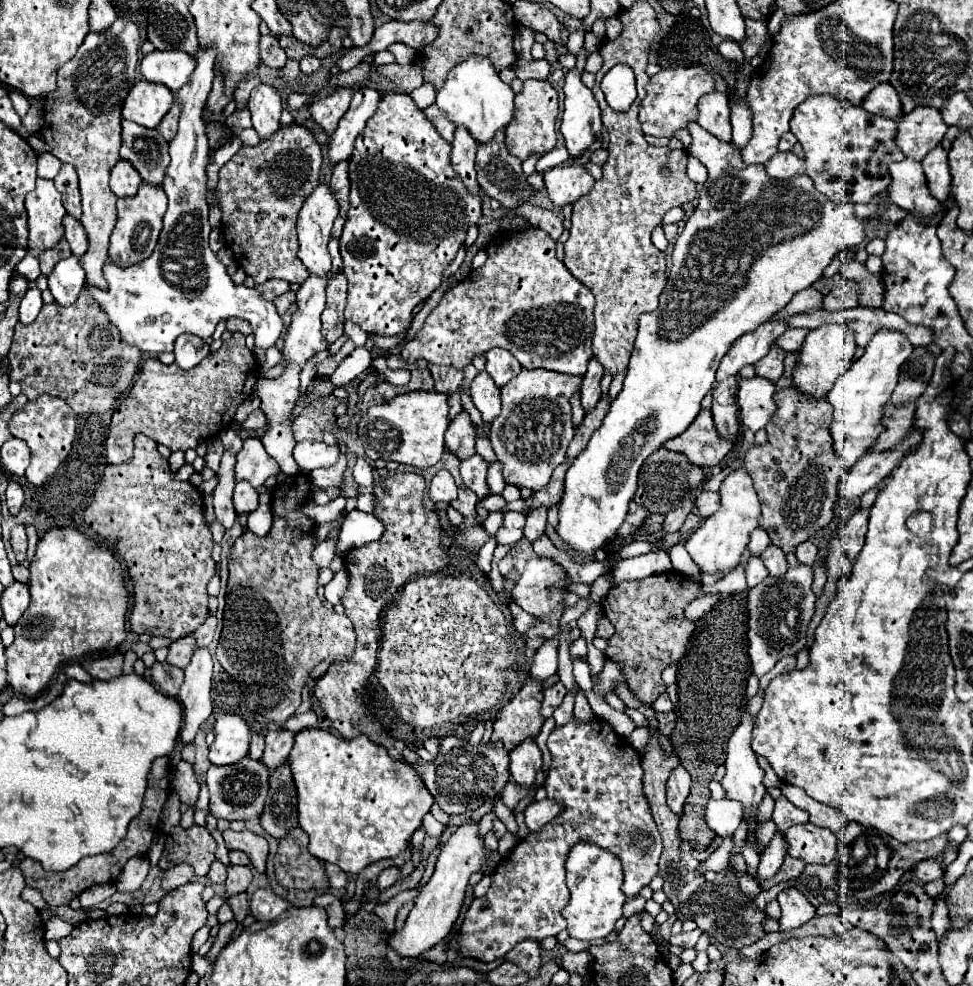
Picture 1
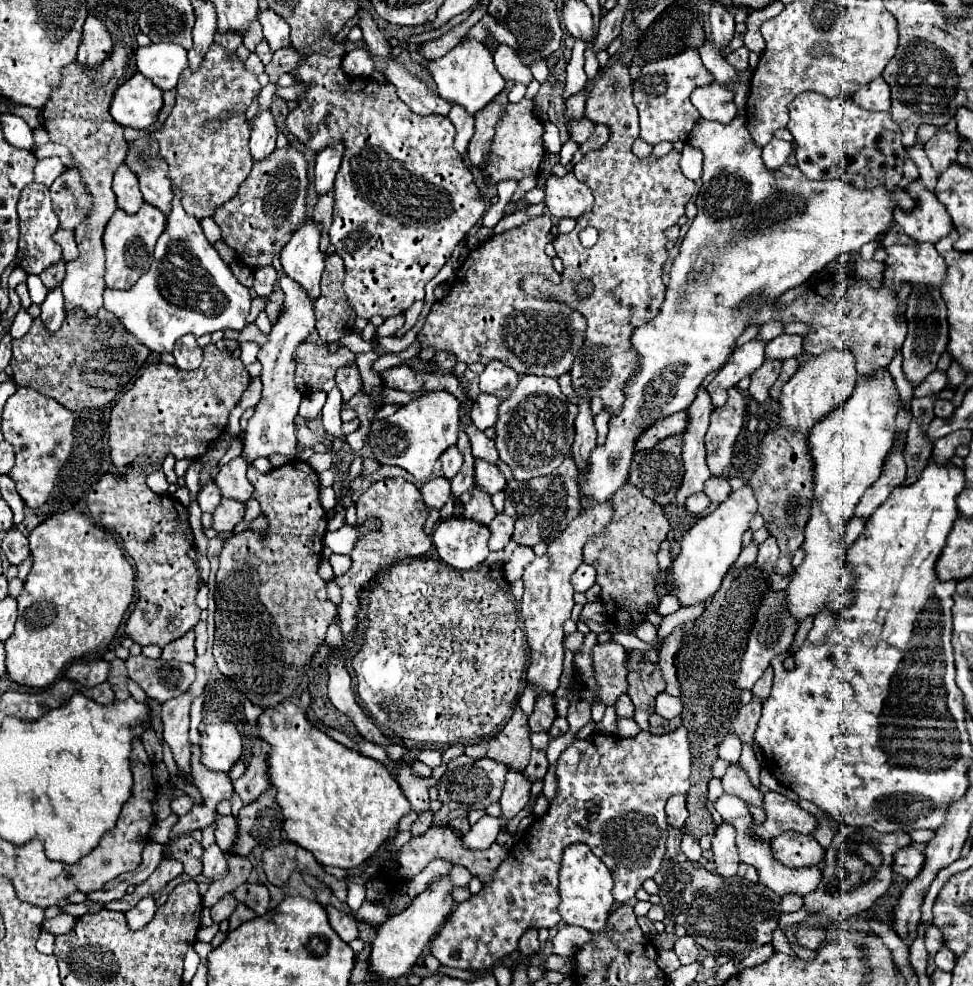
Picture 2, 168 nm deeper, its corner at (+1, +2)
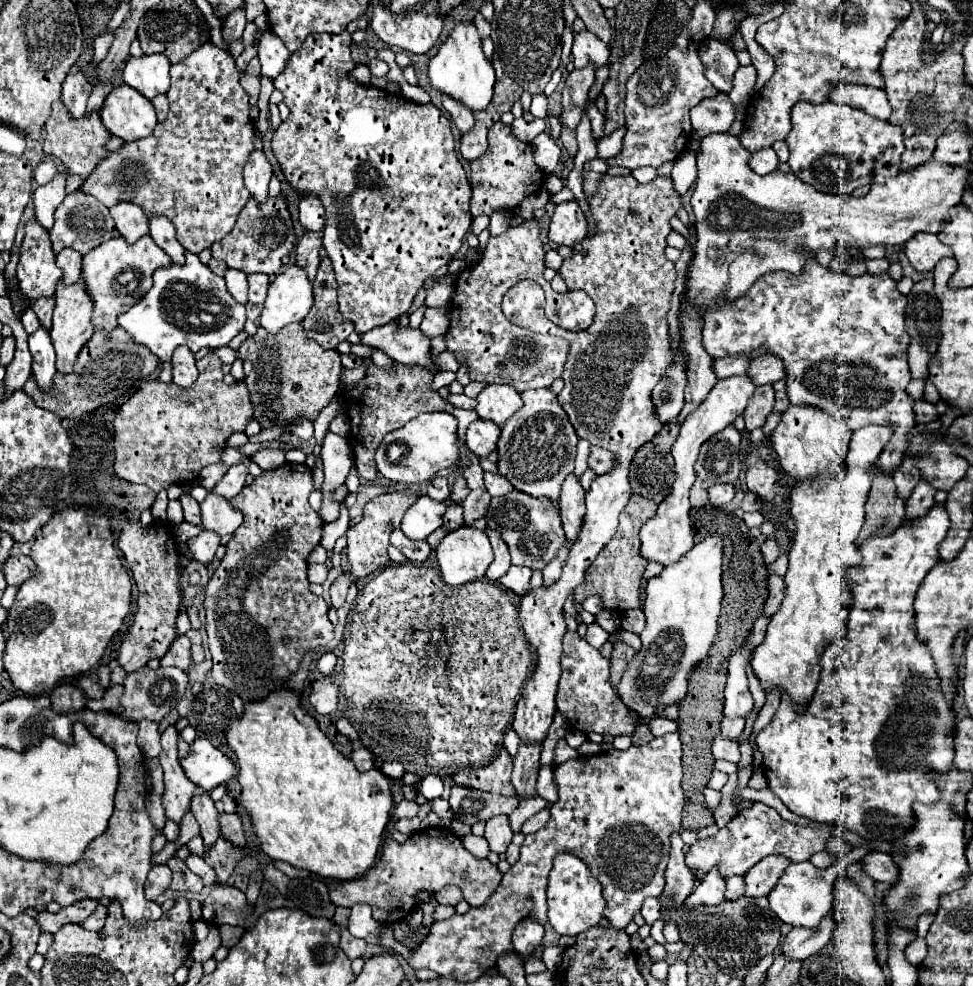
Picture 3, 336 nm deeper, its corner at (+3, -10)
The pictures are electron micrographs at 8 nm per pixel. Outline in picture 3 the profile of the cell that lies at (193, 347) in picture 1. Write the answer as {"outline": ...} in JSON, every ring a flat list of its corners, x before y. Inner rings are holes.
{"outline":[[177,347,173,353,173,383,181,387,191,387,197,379,195,355,187,347]]}

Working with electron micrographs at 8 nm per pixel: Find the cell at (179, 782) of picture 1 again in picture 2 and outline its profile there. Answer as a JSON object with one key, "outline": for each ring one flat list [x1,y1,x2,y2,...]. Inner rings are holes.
{"outline":[[181,795,181,797,177,797,177,799,171,801,171,809,177,815,185,815,187,811,191,811,193,805,195,805,195,799,189,797,189,795]]}

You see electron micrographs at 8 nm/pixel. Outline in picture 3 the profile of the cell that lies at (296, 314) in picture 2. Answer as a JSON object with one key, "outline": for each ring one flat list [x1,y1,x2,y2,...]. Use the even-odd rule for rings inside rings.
{"outline":[[251,459,229,467,229,471,223,475,223,479,219,483,215,483,215,487,211,489,215,495,223,497,223,499,233,499,243,487,245,487,245,477,247,477,247,465]]}

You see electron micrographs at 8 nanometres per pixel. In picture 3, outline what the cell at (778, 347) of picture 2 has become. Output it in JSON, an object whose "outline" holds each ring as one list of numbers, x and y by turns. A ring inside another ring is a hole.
{"outline":[[773,355,755,357,747,369,747,377,755,385,767,385,767,383,781,381,781,379,785,379,783,375,785,375,785,371,783,371,781,363,777,363,777,359,773,359]]}

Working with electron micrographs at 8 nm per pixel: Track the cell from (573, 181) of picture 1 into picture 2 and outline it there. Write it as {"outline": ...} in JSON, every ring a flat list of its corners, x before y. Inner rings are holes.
{"outline":[[573,173,563,177,551,175,545,183,545,205,555,217,575,217,579,219,583,213,591,211,593,195,581,181,575,179]]}

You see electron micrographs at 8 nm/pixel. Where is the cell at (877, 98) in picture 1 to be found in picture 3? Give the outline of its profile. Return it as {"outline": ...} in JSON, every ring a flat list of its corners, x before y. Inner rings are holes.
{"outline":[[841,85,831,93,831,99,843,105,861,109,879,119,889,119,891,115,891,107,889,107,889,101,885,99,883,89,861,87,861,85]]}

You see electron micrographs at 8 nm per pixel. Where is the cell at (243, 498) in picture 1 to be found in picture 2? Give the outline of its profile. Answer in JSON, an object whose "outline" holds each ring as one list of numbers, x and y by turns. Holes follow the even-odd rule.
{"outline":[[223,499,219,507,213,513,213,529,217,533,221,531,233,531,233,527,243,521,245,515,245,503,235,499]]}

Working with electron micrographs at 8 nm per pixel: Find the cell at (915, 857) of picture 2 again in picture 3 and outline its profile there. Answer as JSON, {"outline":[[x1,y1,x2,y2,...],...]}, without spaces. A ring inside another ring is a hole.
{"outline":[[869,851,861,859,861,865,863,865,863,871,875,881,881,881,887,885,893,885,897,881,897,867,893,859,889,859,889,855,883,851]]}

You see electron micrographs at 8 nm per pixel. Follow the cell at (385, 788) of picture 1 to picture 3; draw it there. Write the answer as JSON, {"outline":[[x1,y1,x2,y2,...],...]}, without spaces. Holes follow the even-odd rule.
{"outline":[[281,687,261,701,245,703,243,715,229,725,225,737,239,765,239,803,251,819,261,849,271,859,281,859,293,867,341,881,361,877,373,867,381,835,393,807,389,779,379,769,371,769,367,773,357,771,353,761,345,759,321,733,315,719,303,711,299,693]]}

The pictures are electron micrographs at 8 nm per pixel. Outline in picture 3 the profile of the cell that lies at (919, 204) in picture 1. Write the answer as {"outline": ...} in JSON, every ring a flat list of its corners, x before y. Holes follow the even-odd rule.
{"outline":[[915,235,905,243,905,255,919,273,927,273,933,271,941,259,953,257,953,251,941,245,937,235]]}

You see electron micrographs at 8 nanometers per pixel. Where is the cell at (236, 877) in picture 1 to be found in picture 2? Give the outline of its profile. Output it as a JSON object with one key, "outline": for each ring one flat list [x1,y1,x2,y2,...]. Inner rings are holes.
{"outline":[[233,893,223,895,213,907,211,907,211,917,215,923,221,923,223,919,229,919,229,915,233,913,233,909,237,907,237,899]]}

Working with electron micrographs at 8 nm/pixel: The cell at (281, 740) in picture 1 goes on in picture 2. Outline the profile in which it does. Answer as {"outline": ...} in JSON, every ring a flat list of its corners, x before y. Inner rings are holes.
{"outline":[[261,739,259,755,255,755,249,761,243,777,235,781,235,793,243,799,243,803,255,801,269,787,269,771,267,771,269,751,271,751,271,747,267,745,267,741]]}

